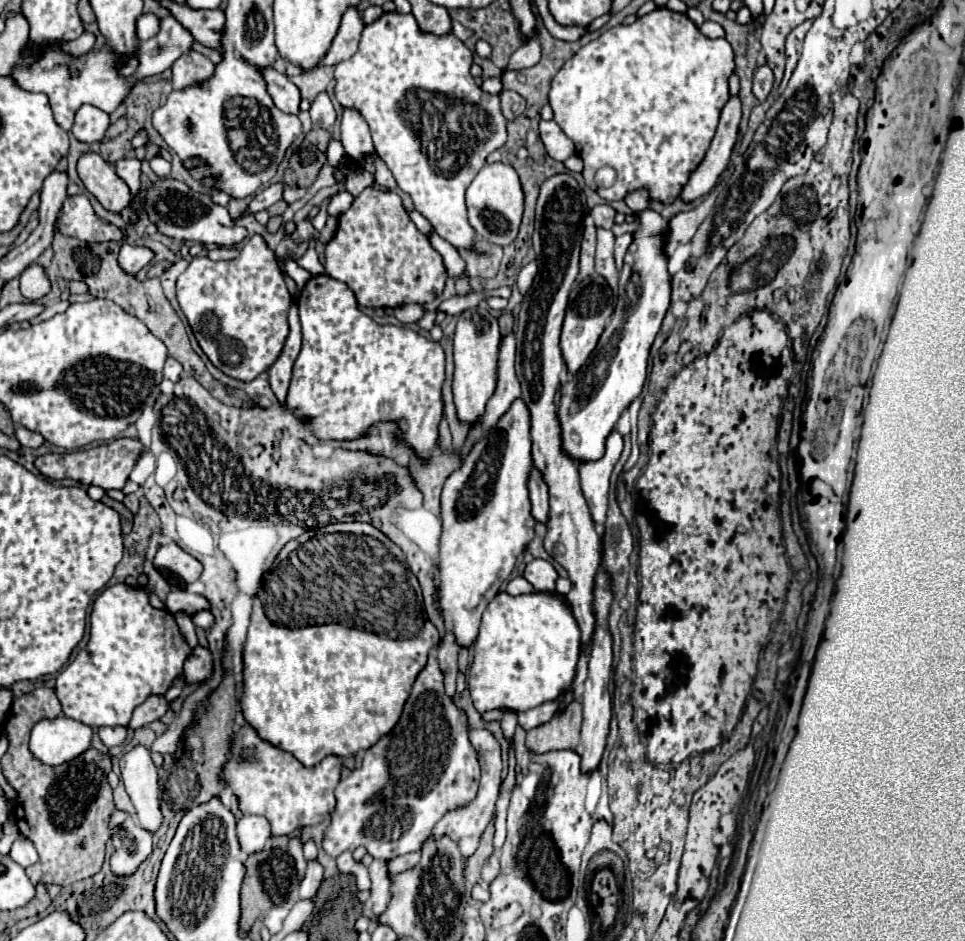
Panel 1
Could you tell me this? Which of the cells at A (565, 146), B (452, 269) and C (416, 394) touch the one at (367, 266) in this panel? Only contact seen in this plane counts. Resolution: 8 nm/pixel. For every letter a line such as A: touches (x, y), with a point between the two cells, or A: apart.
A: apart
B: touches (439, 255)
C: touches (346, 284)

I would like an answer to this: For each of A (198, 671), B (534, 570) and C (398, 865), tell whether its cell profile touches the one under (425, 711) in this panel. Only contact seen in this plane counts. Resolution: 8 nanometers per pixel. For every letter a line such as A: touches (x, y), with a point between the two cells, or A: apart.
A: apart
B: apart
C: touches (403, 854)

